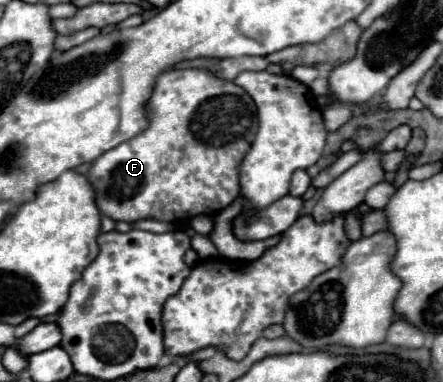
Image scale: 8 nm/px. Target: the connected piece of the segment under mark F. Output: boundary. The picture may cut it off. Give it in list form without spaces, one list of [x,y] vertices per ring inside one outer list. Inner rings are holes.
[[[170,69],[158,75],[144,109],[148,127],[140,135],[94,159],[90,171],[86,173],[86,179],[94,189],[98,211],[114,221],[126,223],[134,223],[138,219],[178,223],[184,219],[184,207],[186,217],[212,217],[228,207],[240,193],[238,165],[244,159],[248,145],[252,145],[258,129],[256,105],[248,93],[232,81],[224,81],[206,69]]]

